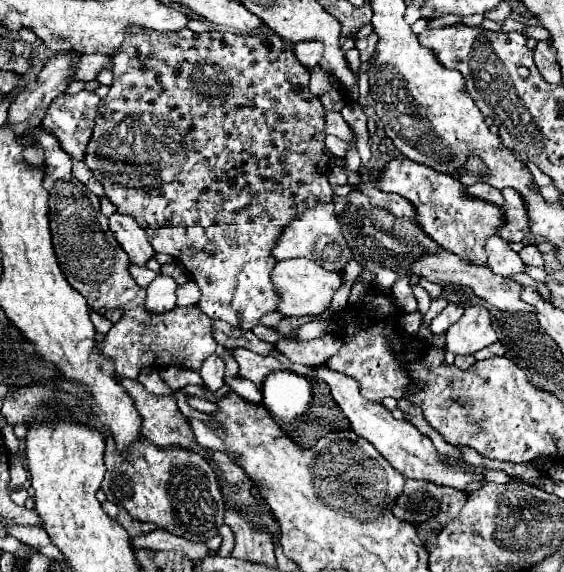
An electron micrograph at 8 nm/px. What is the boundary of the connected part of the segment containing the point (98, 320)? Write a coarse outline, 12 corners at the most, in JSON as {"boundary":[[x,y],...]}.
{"boundary":[[90,310],[96,332],[106,334],[112,328],[108,318]]}

